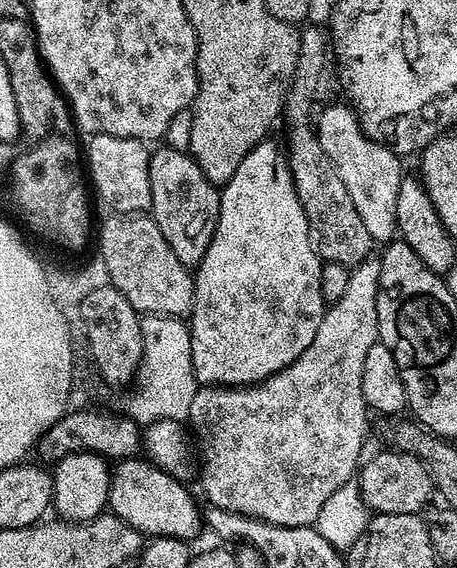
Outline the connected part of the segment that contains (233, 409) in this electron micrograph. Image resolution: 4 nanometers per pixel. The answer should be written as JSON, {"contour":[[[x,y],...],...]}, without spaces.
{"contour":[[[369,258],[350,271],[350,282],[346,285],[346,294],[338,298],[338,302],[327,305],[322,322],[318,326],[318,334],[314,334],[314,342],[290,362],[278,374],[268,376],[259,384],[247,386],[200,386],[194,394],[194,402],[190,402],[190,414],[187,423],[190,425],[191,435],[198,445],[198,456],[202,463],[198,468],[198,481],[204,487],[204,496],[213,508],[230,510],[234,514],[249,516],[255,520],[261,520],[274,526],[306,527],[315,525],[316,520],[322,514],[322,506],[326,506],[326,498],[334,494],[343,484],[349,483],[357,475],[362,464],[364,452],[364,435],[368,432],[368,416],[370,409],[364,403],[362,394],[362,366],[366,363],[366,353],[370,346],[378,343],[380,331],[378,330],[378,286],[380,285],[379,259]]]}

